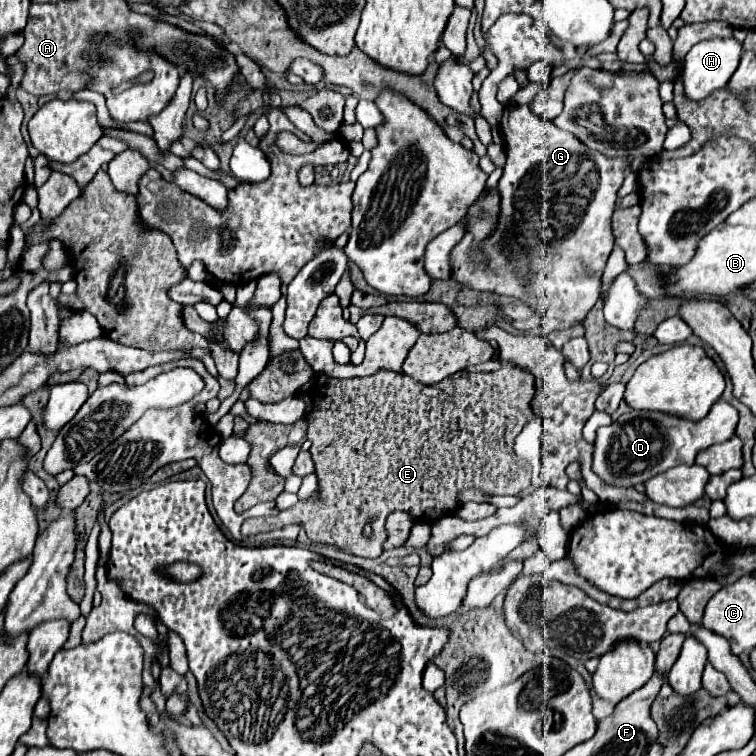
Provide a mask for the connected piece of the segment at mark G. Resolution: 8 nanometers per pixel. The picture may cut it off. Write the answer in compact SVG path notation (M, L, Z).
M530 105L504 107L500 129L506 135L508 161L498 183L498 227L494 229L494 235L482 243L486 265L474 263L474 259L466 255L466 251L470 251L470 243L474 243L474 235L466 233L452 251L452 279L478 291L494 291L498 295L516 297L526 305L536 307L536 313L542 317L544 331L564 331L574 323L582 323L600 297L600 277L614 247L610 219L616 209L616 193L624 181L628 159L610 159L588 149L568 131L560 131L552 123L536 117Z

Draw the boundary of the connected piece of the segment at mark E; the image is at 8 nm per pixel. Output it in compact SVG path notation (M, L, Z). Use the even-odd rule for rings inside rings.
M514 365L472 375L460 370L432 387L392 371L380 371L362 379L326 377L322 385L316 385L316 403L308 403L306 407L306 419L310 421L308 439L312 441L310 453L320 481L320 501L298 501L292 509L274 517L246 519L242 523L242 535L248 537L286 525L302 525L314 543L334 545L344 553L376 559L382 555L382 545L388 537L384 521L396 509L408 511L418 521L436 521L446 513L454 513L462 489L476 487L490 495L508 495L508 485L518 469L514 439L533 417L534 393L534 375ZM366 523L374 529L372 539L362 535Z

